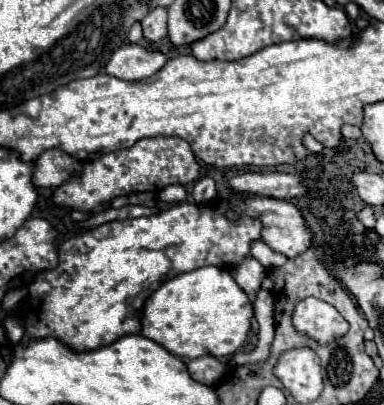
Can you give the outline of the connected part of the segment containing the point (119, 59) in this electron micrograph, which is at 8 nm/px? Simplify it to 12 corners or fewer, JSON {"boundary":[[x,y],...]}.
{"boundary":[[122,45],[104,71],[124,81],[152,77],[166,55]]}

